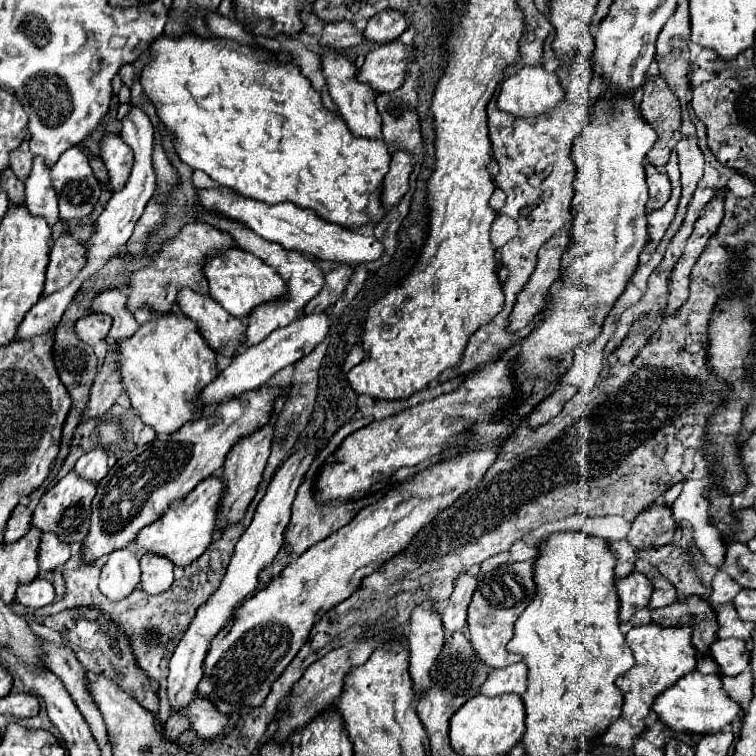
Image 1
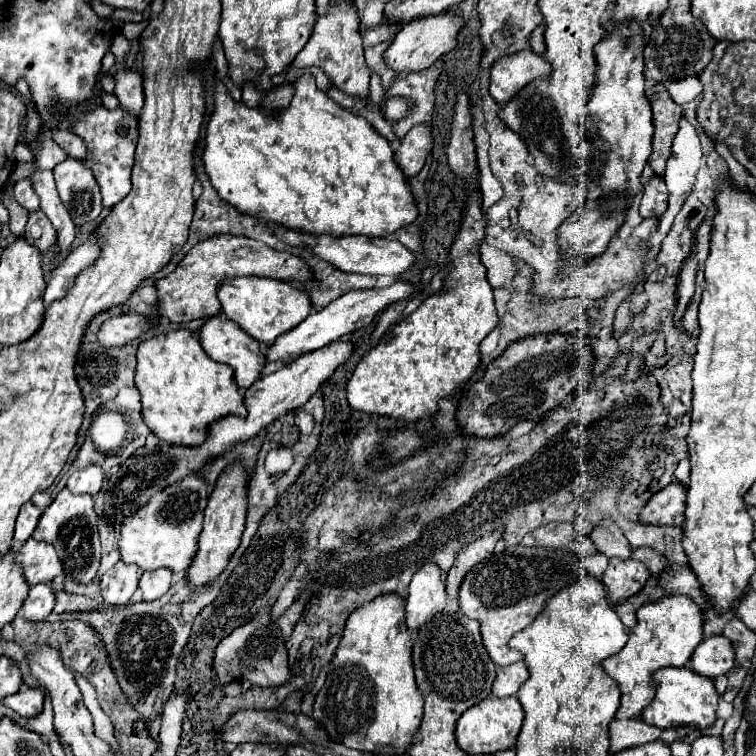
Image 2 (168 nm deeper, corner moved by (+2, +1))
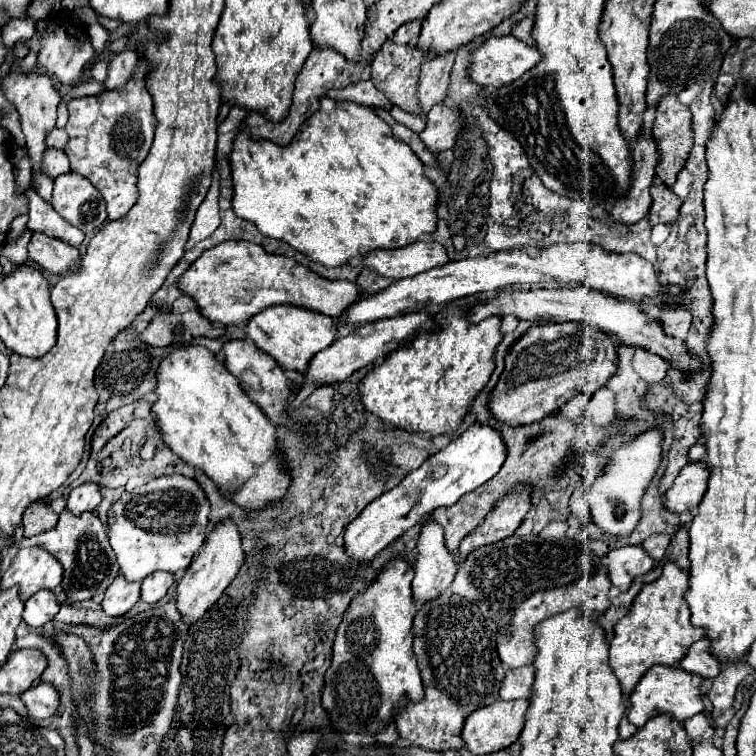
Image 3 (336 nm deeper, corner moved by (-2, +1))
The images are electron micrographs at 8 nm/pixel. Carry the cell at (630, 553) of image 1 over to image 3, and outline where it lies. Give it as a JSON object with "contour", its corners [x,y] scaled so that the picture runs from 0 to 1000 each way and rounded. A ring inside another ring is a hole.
{"contour":[[[861,565],[843,575],[829,591],[816,594],[808,602],[806,612],[798,618],[792,631],[787,631],[784,642],[774,649],[790,697],[811,705],[813,710],[832,708],[840,700],[848,684],[848,660],[874,615],[874,599],[877,599],[877,573],[874,567]]]}

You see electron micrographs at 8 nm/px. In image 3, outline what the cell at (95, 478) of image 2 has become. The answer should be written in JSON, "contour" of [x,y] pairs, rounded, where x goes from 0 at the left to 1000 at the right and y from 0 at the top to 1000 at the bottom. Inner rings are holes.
{"contour":[[[104,642],[94,649],[91,660],[89,660],[89,676],[97,681],[107,681],[112,676],[126,676],[128,668],[134,665],[134,652],[131,652],[131,642]]]}

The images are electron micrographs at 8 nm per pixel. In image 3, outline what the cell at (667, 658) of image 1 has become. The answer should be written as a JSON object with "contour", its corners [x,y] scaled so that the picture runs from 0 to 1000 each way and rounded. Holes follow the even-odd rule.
{"contour":[[[882,742],[877,758],[864,771],[853,771],[845,787],[837,792],[837,800],[827,816],[813,824],[813,843],[808,848],[808,882],[821,901],[827,922],[832,922],[837,906],[848,893],[864,880],[896,882],[901,869],[911,861],[911,853],[930,845],[930,837],[919,832],[911,821],[911,800],[906,798],[906,782],[911,776],[911,755],[896,750],[890,742]]]}

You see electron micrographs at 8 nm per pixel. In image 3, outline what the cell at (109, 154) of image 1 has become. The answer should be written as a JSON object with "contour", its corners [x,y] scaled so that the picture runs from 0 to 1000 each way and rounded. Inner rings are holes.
{"contour":[[[189,70],[179,86],[176,102],[165,115],[152,120],[136,120],[131,126],[94,131],[91,134],[91,160],[86,173],[91,187],[86,192],[86,205],[94,213],[94,226],[110,231],[120,239],[142,269],[144,290],[157,290],[173,279],[181,269],[181,216],[187,218],[197,205],[202,189],[202,173],[208,157],[202,149],[202,128],[194,120],[192,102],[200,97],[197,83]]]}

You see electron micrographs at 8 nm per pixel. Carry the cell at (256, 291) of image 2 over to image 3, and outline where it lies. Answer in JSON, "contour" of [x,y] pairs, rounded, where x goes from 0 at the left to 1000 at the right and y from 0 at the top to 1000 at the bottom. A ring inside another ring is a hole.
{"contour":[[[366,403],[361,409],[345,411],[340,419],[332,419],[327,427],[327,446],[335,448],[345,464],[358,470],[372,483],[372,488],[406,493],[414,470],[433,462],[446,448],[446,430],[438,419],[427,419],[409,409]]]}

